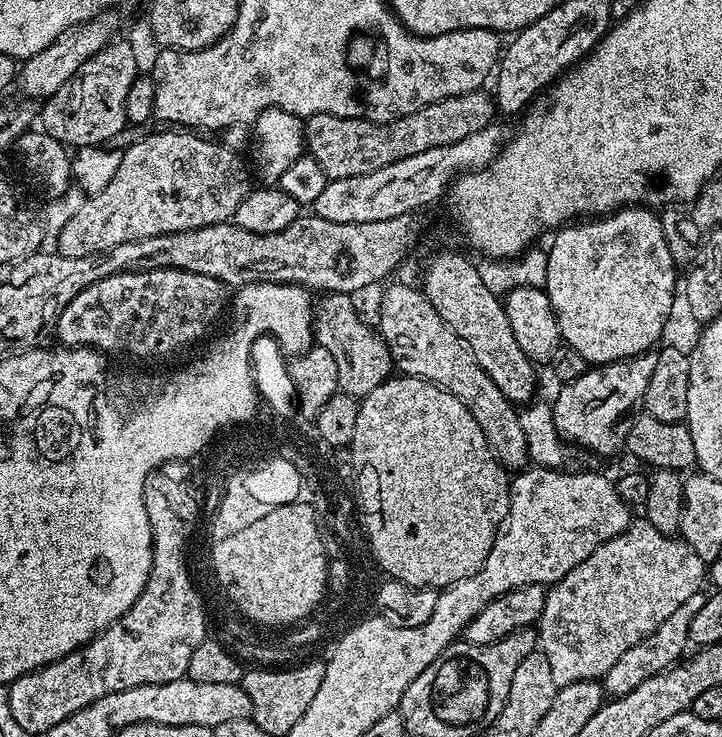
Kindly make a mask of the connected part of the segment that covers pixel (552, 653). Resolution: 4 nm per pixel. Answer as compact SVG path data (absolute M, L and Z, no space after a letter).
M640 518L629 524L626 531L618 534L614 538L607 540L605 544L600 544L598 550L594 550L594 554L590 554L590 558L586 558L574 570L570 570L570 574L566 574L557 584L548 588L548 597L546 598L546 606L542 610L538 621L538 629L540 628L540 636L538 635L539 651L546 654L546 662L550 662L550 670L554 673L554 682L557 689L570 686L571 683L582 682L583 680L599 681L607 674L614 662L618 662L618 658L626 653L632 646L637 646L638 642L648 639L649 634L658 626L662 626L662 622L666 622L666 618L670 618L670 614L674 614L674 610L678 610L678 606L682 606L682 602L686 602L686 598L690 598L690 594L701 591L706 584L706 561L698 558L698 554L694 554L694 550L682 538L675 535L667 536L662 534L662 530L655 528L648 519Z

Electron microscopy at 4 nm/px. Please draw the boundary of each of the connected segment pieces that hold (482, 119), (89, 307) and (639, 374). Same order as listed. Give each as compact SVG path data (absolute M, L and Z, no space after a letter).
M477 90L458 94L454 98L442 98L442 102L434 102L430 106L422 106L422 110L414 110L414 114L406 114L397 120L385 124L370 122L362 118L342 118L334 114L314 114L307 117L304 126L304 142L307 155L313 156L322 166L329 180L338 178L354 178L358 174L370 174L374 170L382 170L382 166L390 166L390 162L402 162L402 158L414 158L414 154L422 154L422 150L434 150L434 146L450 146L450 142L462 142L469 134L478 134L487 124L493 123L498 109L496 101L487 91Z
M149 268L143 272L119 272L118 274L110 274L110 278L102 278L98 282L94 282L94 286L86 286L86 290L82 290L82 294L74 294L74 298L70 298L70 302L56 319L54 333L56 332L57 338L60 339L57 341L65 348L95 348L105 354L129 352L132 356L168 356L171 352L180 352L183 348L190 347L195 340L202 339L207 334L208 327L219 318L220 311L223 308L225 311L229 296L229 289L220 281L210 278L206 274L194 274L181 268Z
M653 350L640 356L633 356L629 361L616 361L589 367L588 372L582 374L582 378L563 385L559 389L561 392L557 394L556 400L554 399L556 428L560 435L564 437L565 441L576 446L581 444L582 447L589 448L590 451L597 452L600 456L610 456L619 449L621 451L627 445L633 422L643 409L646 386L649 385L657 362L657 351Z

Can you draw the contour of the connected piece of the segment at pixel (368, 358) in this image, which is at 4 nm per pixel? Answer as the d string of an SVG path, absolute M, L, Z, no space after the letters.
M329 292L321 295L314 304L312 330L317 345L330 350L334 363L338 365L338 389L357 398L370 394L370 390L378 390L382 382L386 382L394 372L392 355L379 331L372 328L356 313L352 305L353 297L347 292Z

